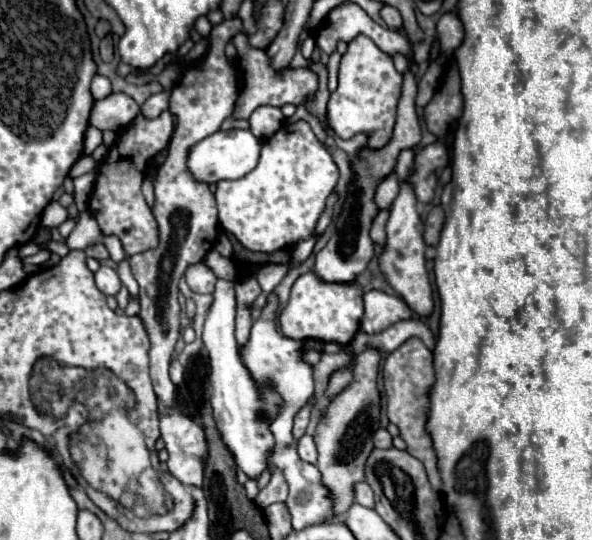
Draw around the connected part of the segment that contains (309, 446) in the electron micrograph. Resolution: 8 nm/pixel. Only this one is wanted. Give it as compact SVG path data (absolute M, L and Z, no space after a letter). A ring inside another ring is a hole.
M303 435L299 438L297 451L299 456L301 456L301 460L305 460L309 464L317 462L317 448L315 448L315 442L313 442L311 435Z

